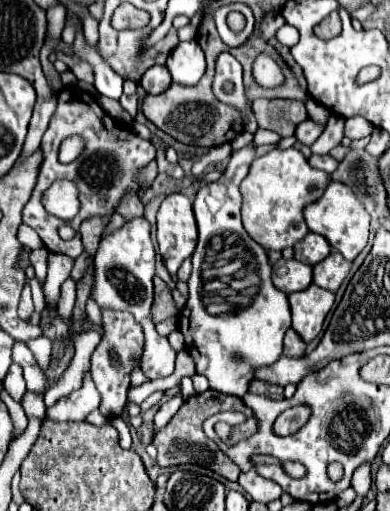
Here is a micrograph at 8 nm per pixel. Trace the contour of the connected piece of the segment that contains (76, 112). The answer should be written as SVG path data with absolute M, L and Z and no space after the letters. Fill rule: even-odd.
M64 87L58 93L58 109L56 109L54 117L50 119L48 131L44 133L42 153L44 153L44 161L40 165L38 183L32 193L32 199L28 201L28 205L22 211L22 215L24 215L22 219L28 227L32 227L40 235L40 239L44 241L44 247L50 253L52 251L62 253L72 259L76 259L84 251L80 233L76 233L76 237L70 241L64 241L58 237L56 227L60 225L60 219L46 213L46 209L42 205L42 193L58 179L68 179L78 185L80 211L74 219L68 221L68 225L72 225L78 231L80 223L88 217L112 217L118 203L124 199L124 195L140 191L138 173L152 159L156 159L156 149L150 141L138 137L130 125L122 125L122 123L114 121L112 117L108 117L104 113L104 109L100 105L96 105L96 97L82 91L80 87ZM72 135L78 135L84 139L84 151L76 161L64 165L58 161L58 149L60 149L60 143Z

